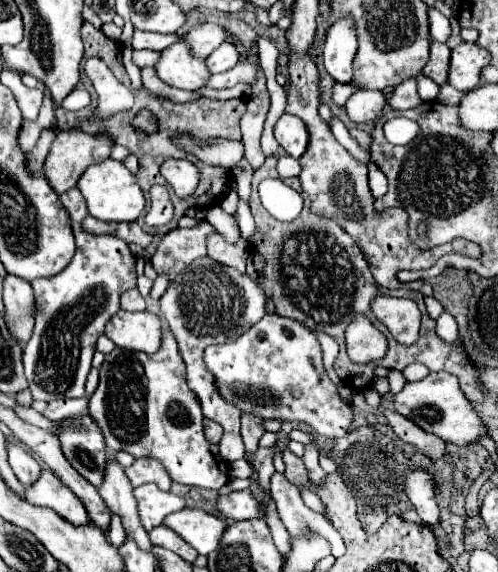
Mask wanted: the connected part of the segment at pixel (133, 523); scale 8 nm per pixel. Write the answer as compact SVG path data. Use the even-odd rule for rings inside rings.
M107 460L99 494L111 514L121 518L127 536L133 538L141 550L153 554L153 544L149 542L149 536L137 518L137 502L133 502L133 488L129 486L129 480L119 462Z

